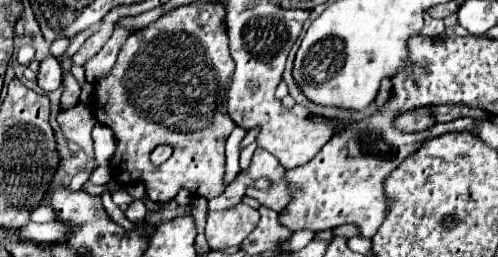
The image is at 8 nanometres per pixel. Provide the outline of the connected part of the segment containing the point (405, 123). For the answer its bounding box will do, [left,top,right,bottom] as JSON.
[396,108,436,132]

